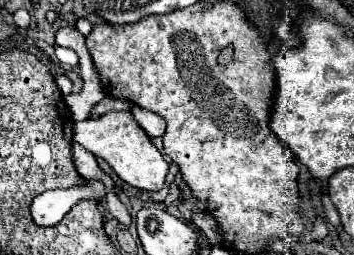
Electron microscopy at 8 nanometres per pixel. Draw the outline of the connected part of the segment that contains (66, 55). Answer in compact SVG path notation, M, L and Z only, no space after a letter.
M55 47L55 55L57 55L57 59L61 61L61 65L65 65L65 67L75 67L77 63L79 63L79 57L77 57L77 53L73 51L73 49L67 49L67 47Z

